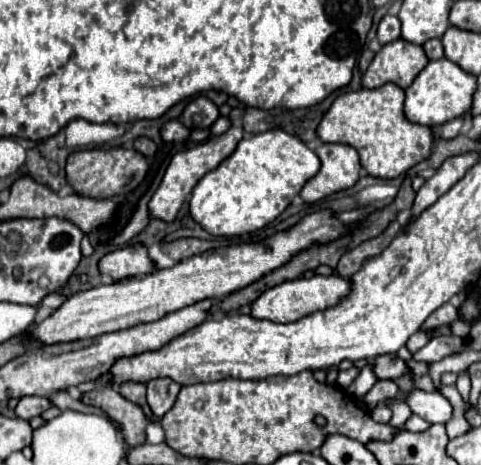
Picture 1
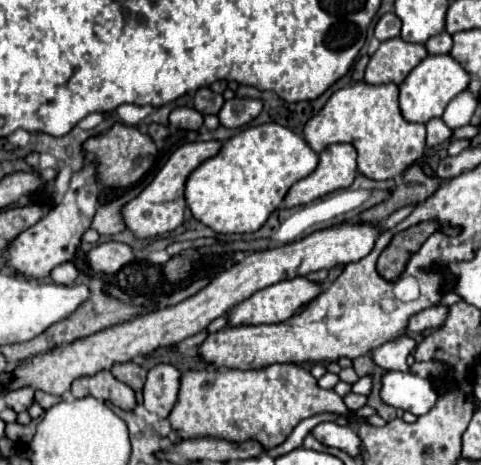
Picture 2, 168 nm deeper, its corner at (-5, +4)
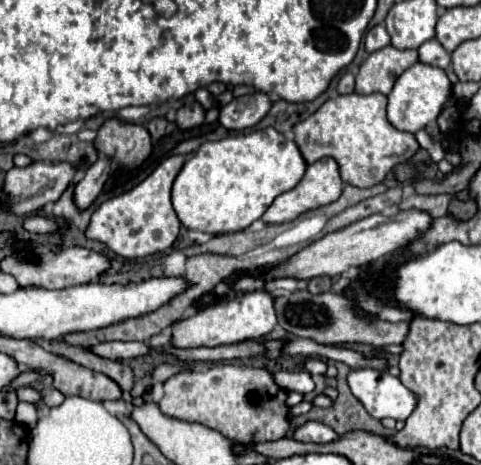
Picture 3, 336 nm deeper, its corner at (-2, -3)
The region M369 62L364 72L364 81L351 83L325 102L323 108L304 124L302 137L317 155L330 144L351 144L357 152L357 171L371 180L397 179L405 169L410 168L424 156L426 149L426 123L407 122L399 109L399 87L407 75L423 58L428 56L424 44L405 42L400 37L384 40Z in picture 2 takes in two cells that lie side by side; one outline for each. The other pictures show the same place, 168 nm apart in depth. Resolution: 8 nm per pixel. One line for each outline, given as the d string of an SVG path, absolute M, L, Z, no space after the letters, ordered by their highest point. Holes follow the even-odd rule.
M400 37L384 40L380 45L366 66L367 84L401 85L409 72L428 56L424 44L405 42Z
M360 81L331 94L323 108L304 124L302 137L317 155L330 144L351 144L357 152L357 171L371 180L397 179L424 156L426 123L407 122L399 109L399 87L393 83L373 85Z

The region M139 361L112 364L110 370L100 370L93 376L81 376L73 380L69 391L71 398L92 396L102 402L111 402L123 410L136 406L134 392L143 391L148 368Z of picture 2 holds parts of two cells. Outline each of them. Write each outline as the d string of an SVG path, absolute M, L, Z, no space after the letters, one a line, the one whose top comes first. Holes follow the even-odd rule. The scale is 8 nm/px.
M129 361L112 364L110 372L117 380L124 382L134 392L143 391L148 368L139 366L139 361Z
M100 370L93 376L81 376L73 380L69 391L71 398L92 396L102 402L111 402L123 410L133 410L136 406L135 393L131 387L120 382L110 370Z

